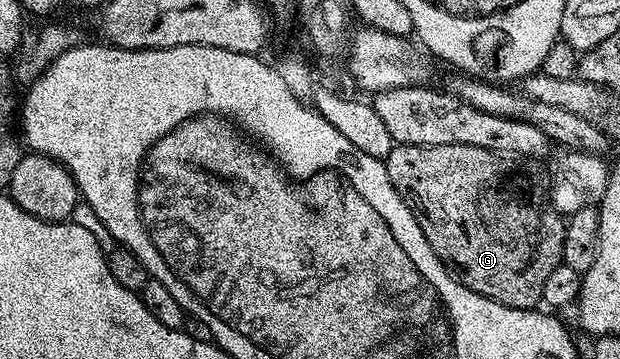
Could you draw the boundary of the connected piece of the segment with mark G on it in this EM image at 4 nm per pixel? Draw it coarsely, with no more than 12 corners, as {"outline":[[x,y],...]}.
{"outline":[[393,144],[390,183],[465,285],[536,309],[564,235],[469,145]]}

